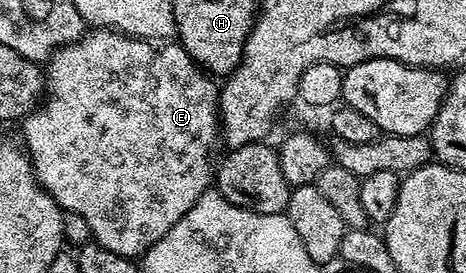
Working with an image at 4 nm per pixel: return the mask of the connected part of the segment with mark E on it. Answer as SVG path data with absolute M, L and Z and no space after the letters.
M93 27L85 31L79 40L62 45L48 57L44 90L42 103L35 112L28 113L22 120L22 144L32 162L32 171L36 174L37 182L56 199L56 203L65 213L82 214L82 218L90 222L92 240L106 250L119 256L139 257L159 242L188 213L190 206L194 206L194 202L203 192L209 191L214 180L214 160L212 164L211 156L216 148L216 140L218 144L220 132L220 93L217 81L207 71L201 70L195 60L188 57L188 51L179 42L141 40L139 36L126 36L110 28Z

